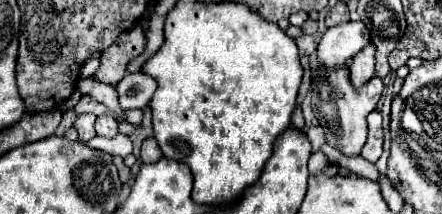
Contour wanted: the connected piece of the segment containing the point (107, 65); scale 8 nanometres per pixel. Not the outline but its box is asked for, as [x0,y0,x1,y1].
[94,24,146,86]

